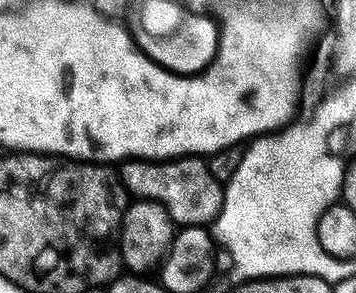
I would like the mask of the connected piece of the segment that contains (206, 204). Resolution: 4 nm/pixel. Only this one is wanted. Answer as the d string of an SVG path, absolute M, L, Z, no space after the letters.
M182 156L171 160L146 160L133 158L119 165L118 175L129 197L136 200L153 200L158 202L170 214L173 225L176 226L208 226L216 219L222 210L224 201L224 184L216 181L216 176L204 165L205 161L198 156Z

